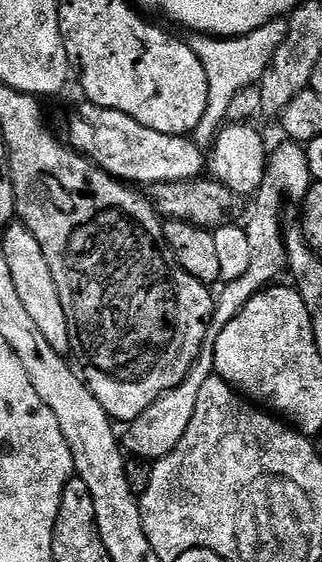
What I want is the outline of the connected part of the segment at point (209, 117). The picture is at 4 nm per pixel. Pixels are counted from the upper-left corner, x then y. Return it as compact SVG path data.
M267 27L254 30L253 33L242 36L242 44L236 38L215 38L213 36L194 36L189 39L191 49L197 51L198 58L205 70L206 95L202 97L205 112L198 122L202 129L202 150L213 147L217 135L224 126L222 120L222 102L226 97L233 97L236 92L255 85L264 75L278 46L283 41L283 35L269 34Z

